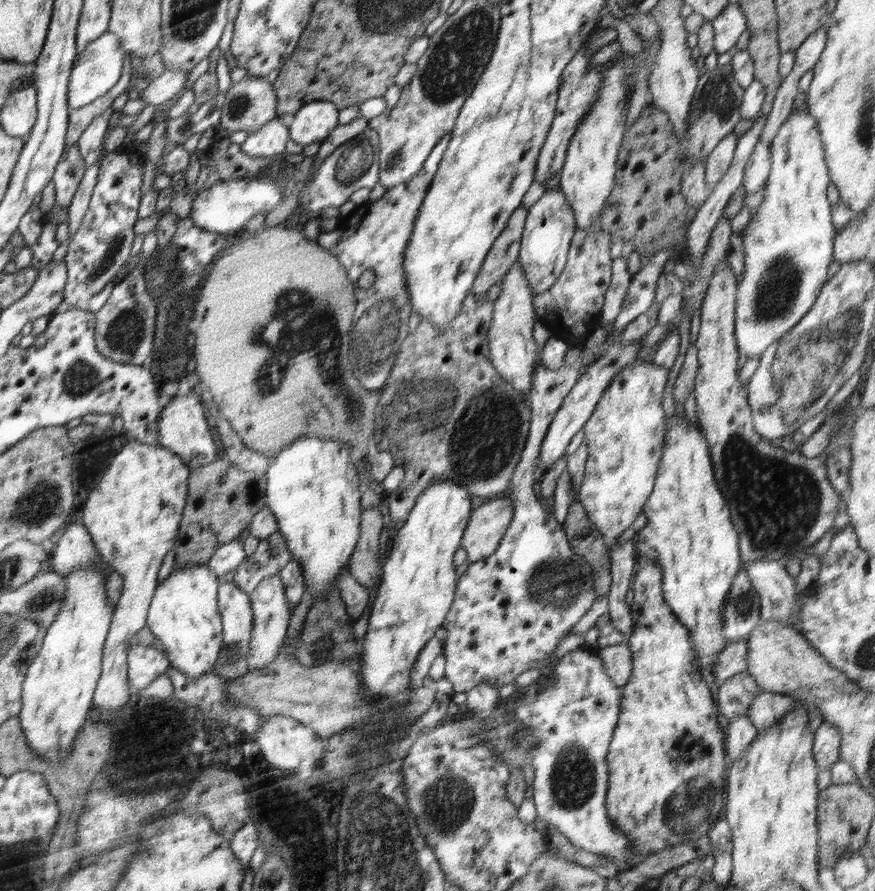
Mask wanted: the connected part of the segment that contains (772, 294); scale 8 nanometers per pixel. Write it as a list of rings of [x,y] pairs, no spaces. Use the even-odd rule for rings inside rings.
[[[807,106],[806,110],[791,112],[771,142],[771,170],[764,197],[756,209],[756,216],[752,215],[742,233],[744,270],[742,280],[737,283],[734,336],[739,354],[745,354],[748,359],[762,354],[795,327],[810,311],[827,281],[838,231],[831,221],[831,206],[826,195],[830,182],[818,121],[809,114]]]

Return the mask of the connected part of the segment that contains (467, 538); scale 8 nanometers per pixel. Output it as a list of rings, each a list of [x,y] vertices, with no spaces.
[[[509,491],[498,496],[498,499],[490,498],[473,510],[461,541],[468,562],[485,560],[498,549],[512,521],[513,510]]]

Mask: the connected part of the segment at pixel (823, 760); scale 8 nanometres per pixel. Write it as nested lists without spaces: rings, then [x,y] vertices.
[[[822,723],[813,738],[813,755],[820,774],[828,772],[840,758],[840,729],[830,723]]]

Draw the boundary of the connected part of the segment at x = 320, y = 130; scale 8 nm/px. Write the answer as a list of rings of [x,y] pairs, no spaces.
[[[313,101],[294,114],[289,127],[289,139],[303,147],[324,140],[338,125],[339,111],[329,101]]]

